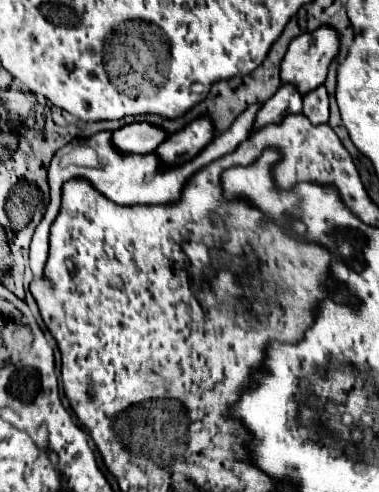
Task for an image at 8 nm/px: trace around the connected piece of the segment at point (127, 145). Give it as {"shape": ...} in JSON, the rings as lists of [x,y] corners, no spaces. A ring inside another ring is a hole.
{"shape":[[[135,122],[129,126],[123,126],[119,130],[113,132],[113,146],[117,148],[117,152],[121,154],[149,154],[155,152],[155,148],[165,140],[165,132],[157,132],[157,126],[151,126],[147,122]]]}

